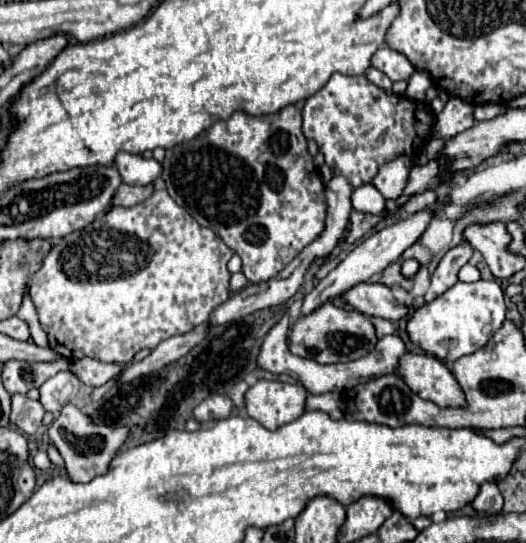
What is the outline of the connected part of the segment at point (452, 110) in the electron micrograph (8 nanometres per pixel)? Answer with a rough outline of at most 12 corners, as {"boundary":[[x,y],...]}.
{"boundary":[[450,97],[432,127],[448,139],[474,125],[472,105]]}

